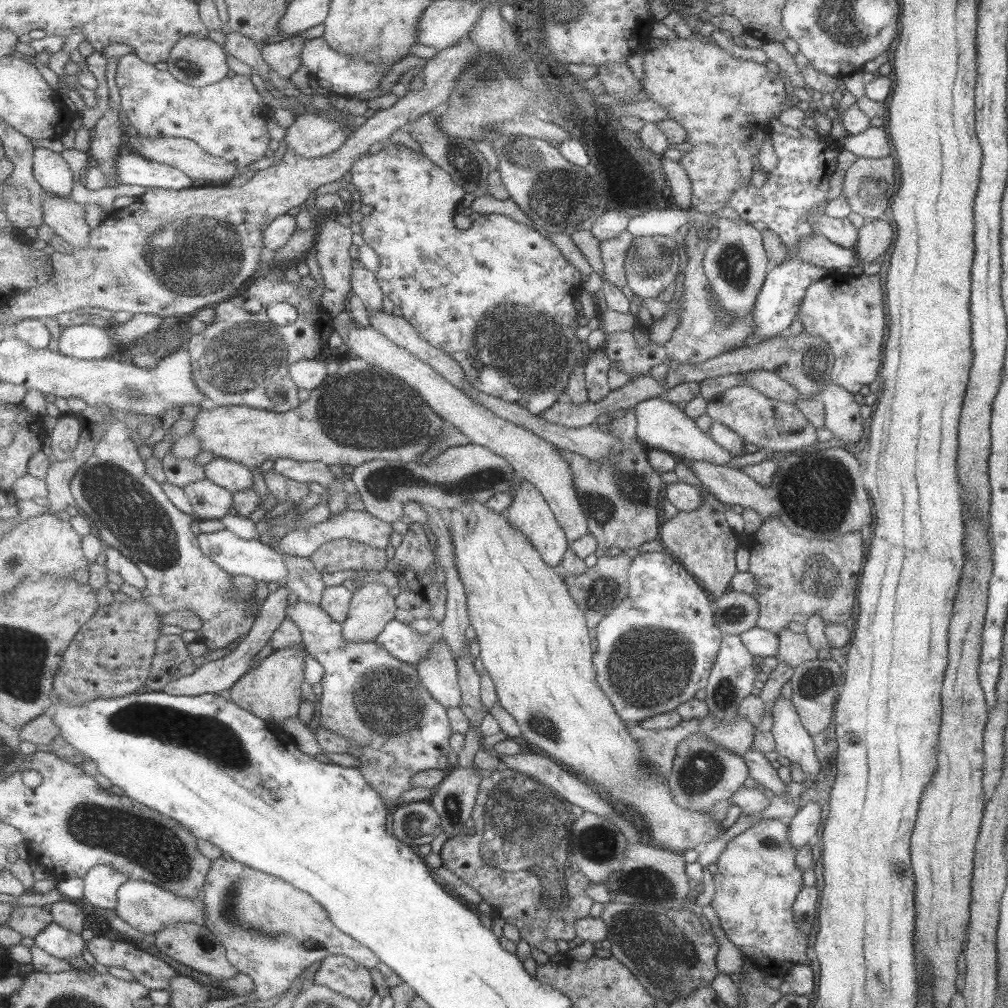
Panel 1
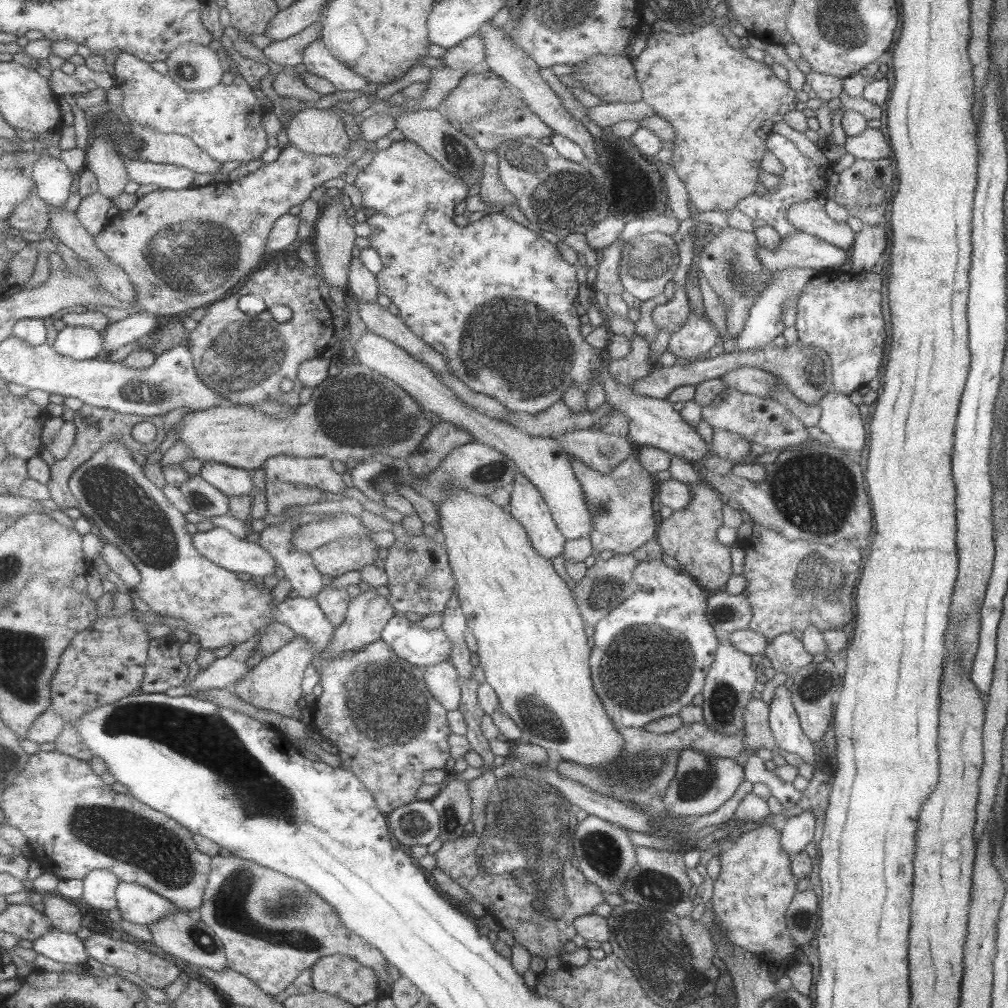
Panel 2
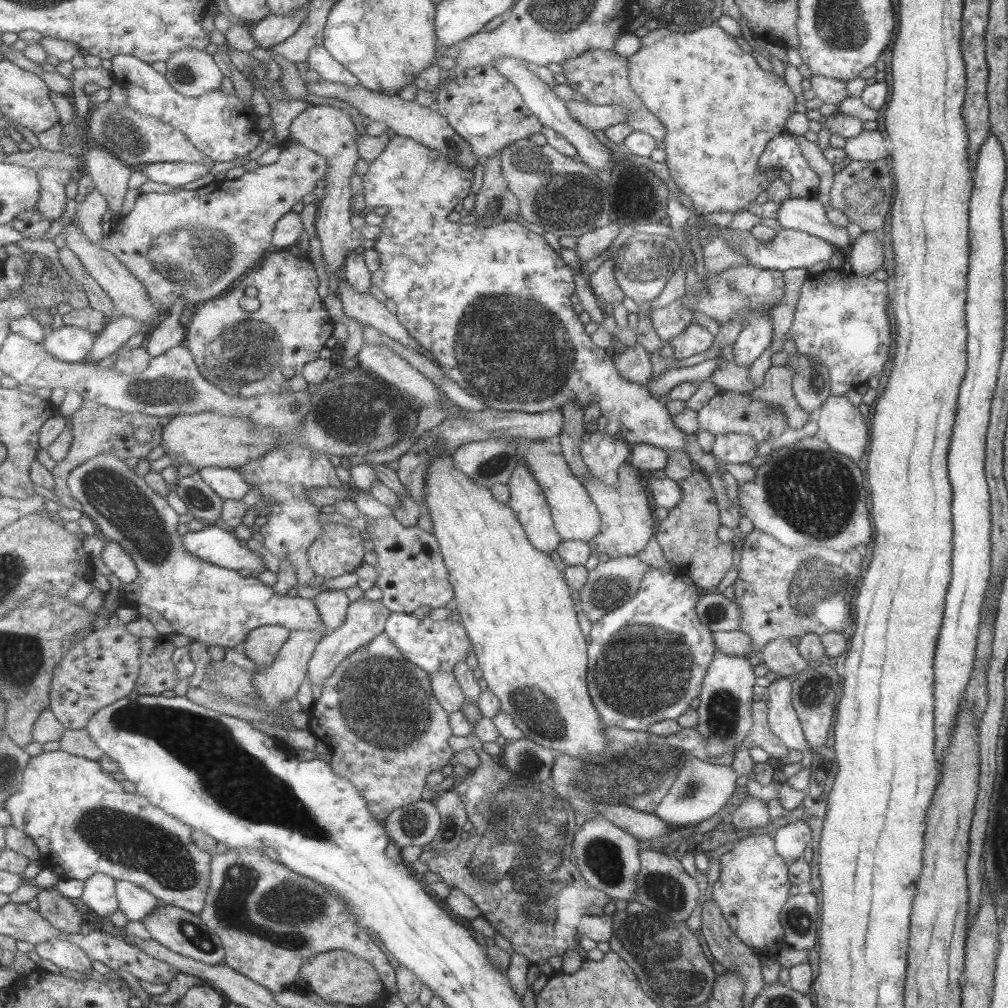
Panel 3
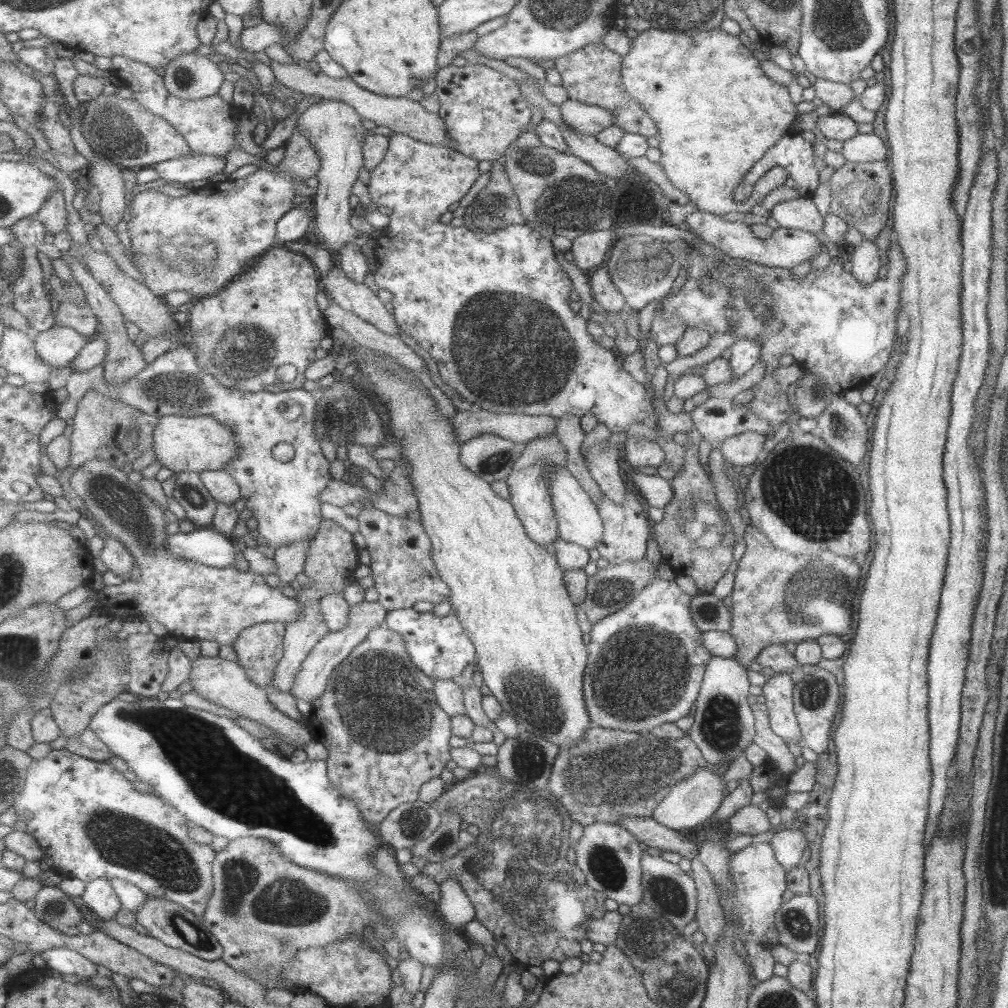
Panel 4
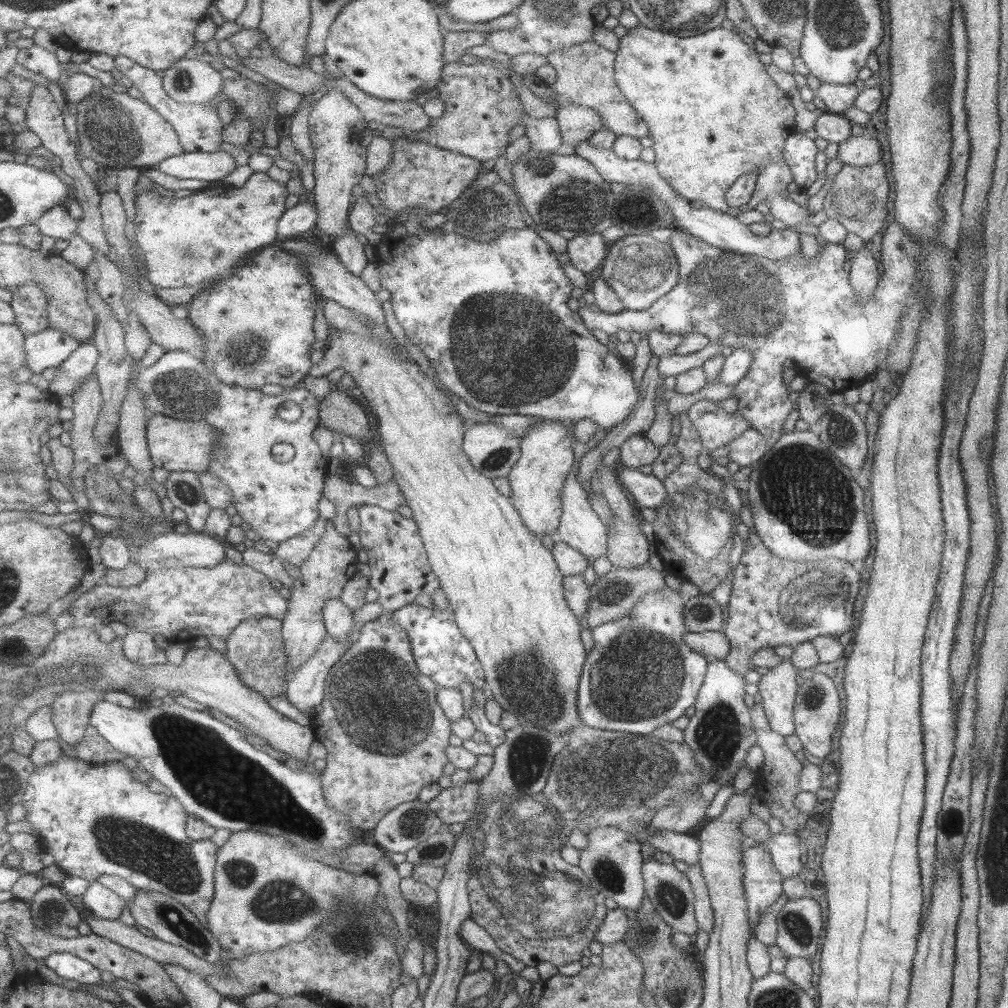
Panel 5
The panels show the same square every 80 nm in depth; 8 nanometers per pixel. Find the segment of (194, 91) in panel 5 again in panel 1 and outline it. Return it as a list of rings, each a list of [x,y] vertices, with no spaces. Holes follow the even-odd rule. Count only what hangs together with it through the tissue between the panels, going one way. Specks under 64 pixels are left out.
[[[182,38],[170,54],[168,69],[173,76],[191,86],[209,86],[221,82],[229,74],[224,44],[208,38]]]

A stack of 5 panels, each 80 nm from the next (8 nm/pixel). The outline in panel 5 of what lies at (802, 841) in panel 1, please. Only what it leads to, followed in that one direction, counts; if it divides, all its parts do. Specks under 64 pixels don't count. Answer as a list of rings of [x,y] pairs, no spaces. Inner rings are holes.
[[[780,832],[770,834],[764,841],[775,871],[783,877],[789,879],[799,876],[804,871],[804,865],[799,856],[799,843],[801,838],[795,833]]]

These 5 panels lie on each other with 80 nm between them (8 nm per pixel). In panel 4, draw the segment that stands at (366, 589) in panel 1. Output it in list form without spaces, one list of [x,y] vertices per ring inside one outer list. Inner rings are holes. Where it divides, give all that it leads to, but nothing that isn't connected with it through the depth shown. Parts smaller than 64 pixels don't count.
[[[378,600],[374,602],[363,601],[351,607],[350,625],[341,632],[330,632],[324,636],[316,648],[305,659],[303,669],[296,678],[292,688],[292,696],[297,700],[317,700],[326,693],[329,681],[335,670],[358,648],[358,646],[373,632],[377,625],[383,624],[390,613]]]

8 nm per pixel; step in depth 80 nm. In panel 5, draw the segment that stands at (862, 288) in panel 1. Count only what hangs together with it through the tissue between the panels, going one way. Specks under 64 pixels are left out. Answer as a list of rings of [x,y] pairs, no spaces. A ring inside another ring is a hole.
[[[897,221],[887,225],[880,242],[883,276],[877,280],[877,288],[871,297],[859,299],[849,285],[849,273],[843,270],[849,255],[842,245],[825,241],[814,258],[805,259],[793,254],[773,262],[761,256],[745,256],[735,252],[712,247],[700,238],[677,229],[669,238],[670,247],[679,265],[679,280],[667,294],[657,298],[646,310],[611,314],[603,313],[594,304],[580,303],[577,314],[581,315],[589,330],[599,330],[606,335],[616,335],[619,330],[627,333],[649,333],[658,331],[665,334],[685,336],[698,333],[719,343],[723,347],[746,348],[751,362],[747,372],[734,384],[729,398],[737,400],[737,411],[753,430],[765,439],[767,450],[781,435],[781,428],[787,415],[793,410],[786,400],[787,390],[783,385],[783,362],[791,360],[808,380],[822,384],[831,392],[842,392],[849,387],[859,387],[880,369],[885,368],[884,358],[889,354],[889,344],[894,341],[895,324],[901,317],[907,298],[913,291],[919,260],[918,240],[901,230]]]

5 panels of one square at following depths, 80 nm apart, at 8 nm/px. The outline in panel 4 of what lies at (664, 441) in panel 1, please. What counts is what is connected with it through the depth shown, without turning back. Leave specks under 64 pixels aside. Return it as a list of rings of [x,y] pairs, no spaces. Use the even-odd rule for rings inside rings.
[[[394,133],[390,135],[390,149],[385,160],[370,173],[367,185],[372,202],[377,205],[387,206],[392,209],[389,216],[389,224],[381,230],[375,239],[375,250],[378,269],[375,272],[377,285],[392,294],[394,304],[394,316],[399,327],[411,336],[420,347],[426,350],[437,362],[437,368],[441,379],[451,388],[472,404],[495,413],[504,414],[527,414],[533,416],[554,416],[559,419],[565,414],[581,417],[592,413],[599,424],[604,424],[612,432],[625,431],[628,437],[645,437],[656,442],[656,415],[653,413],[652,396],[649,396],[645,387],[637,382],[629,373],[621,368],[621,362],[615,358],[609,349],[599,346],[587,332],[586,320],[579,313],[575,314],[569,308],[569,294],[573,291],[571,280],[561,269],[557,262],[556,248],[552,239],[541,236],[535,232],[532,226],[525,224],[512,224],[496,230],[495,232],[484,232],[469,230],[464,226],[453,227],[452,225],[439,222],[439,218],[449,210],[451,204],[459,202],[473,188],[475,180],[479,178],[479,161],[476,158],[459,152],[457,149],[446,147],[442,144],[429,144],[413,138],[412,136]]]

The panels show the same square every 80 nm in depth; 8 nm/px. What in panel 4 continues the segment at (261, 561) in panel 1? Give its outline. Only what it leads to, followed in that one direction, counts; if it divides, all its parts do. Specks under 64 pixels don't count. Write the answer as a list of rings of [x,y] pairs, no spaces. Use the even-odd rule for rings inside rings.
[[[202,527],[188,533],[172,534],[167,551],[207,566],[235,566],[236,540],[232,534]]]

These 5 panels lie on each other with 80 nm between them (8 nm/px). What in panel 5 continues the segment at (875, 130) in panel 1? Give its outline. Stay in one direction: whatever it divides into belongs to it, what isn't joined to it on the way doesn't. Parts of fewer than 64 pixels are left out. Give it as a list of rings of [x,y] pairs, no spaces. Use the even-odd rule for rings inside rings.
[[[853,136],[838,142],[836,157],[847,166],[869,166],[881,160],[879,143],[870,136]]]

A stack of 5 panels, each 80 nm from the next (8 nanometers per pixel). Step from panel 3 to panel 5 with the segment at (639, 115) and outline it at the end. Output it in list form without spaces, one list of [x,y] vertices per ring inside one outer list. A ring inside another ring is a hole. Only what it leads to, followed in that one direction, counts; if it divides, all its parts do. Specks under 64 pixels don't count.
[[[589,40],[567,48],[550,52],[549,65],[556,71],[556,81],[548,85],[548,99],[556,112],[568,104],[578,104],[598,112],[602,128],[613,131],[616,136],[647,136],[648,128],[633,107],[625,100],[619,87],[615,83],[613,64],[616,54]]]

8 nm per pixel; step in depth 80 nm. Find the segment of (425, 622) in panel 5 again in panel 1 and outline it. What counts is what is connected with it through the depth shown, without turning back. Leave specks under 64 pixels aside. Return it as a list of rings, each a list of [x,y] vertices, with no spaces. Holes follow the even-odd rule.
[[[391,619],[375,641],[381,643],[392,655],[403,662],[417,665],[430,654],[432,646],[438,640],[440,638],[437,636],[419,634],[409,623]]]

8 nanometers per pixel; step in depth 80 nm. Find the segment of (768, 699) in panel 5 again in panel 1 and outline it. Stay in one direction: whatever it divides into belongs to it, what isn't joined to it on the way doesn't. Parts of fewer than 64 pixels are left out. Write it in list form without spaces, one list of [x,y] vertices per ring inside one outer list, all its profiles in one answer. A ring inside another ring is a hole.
[[[779,694],[771,706],[770,718],[775,752],[790,763],[795,762],[807,780],[818,781],[821,764],[814,752],[814,742],[803,728],[792,702]]]

